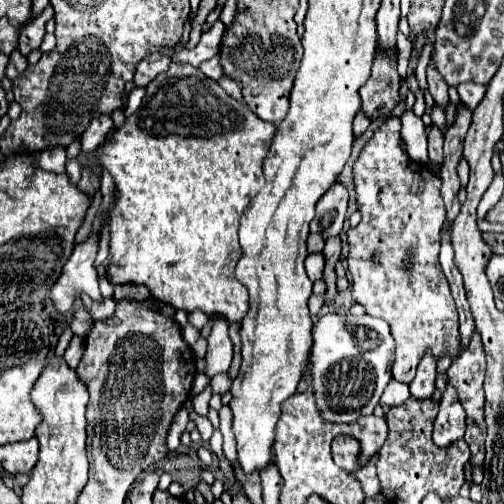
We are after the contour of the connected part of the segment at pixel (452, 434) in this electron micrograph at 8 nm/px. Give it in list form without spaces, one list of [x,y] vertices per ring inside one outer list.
[[[452,385],[446,387],[442,399],[440,399],[440,411],[434,423],[434,443],[438,447],[450,447],[458,439],[464,437],[464,409],[458,403],[456,391]]]

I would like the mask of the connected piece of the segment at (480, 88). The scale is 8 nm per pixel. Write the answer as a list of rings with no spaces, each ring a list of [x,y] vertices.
[[[462,83],[458,87],[460,101],[468,111],[474,111],[478,107],[478,103],[484,99],[484,91],[486,91],[486,87],[484,85],[476,85],[476,83]]]

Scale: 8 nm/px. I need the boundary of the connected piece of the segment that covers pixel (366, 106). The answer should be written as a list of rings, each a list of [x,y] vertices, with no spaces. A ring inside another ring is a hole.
[[[380,51],[374,57],[372,75],[360,89],[362,111],[370,117],[386,117],[398,105],[398,71],[396,61],[384,57]]]

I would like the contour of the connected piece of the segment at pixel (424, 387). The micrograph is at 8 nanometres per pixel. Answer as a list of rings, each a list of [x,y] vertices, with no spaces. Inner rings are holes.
[[[430,353],[424,355],[424,359],[418,365],[418,373],[414,377],[414,381],[408,385],[412,397],[416,399],[430,399],[436,391],[434,387],[434,379],[436,379],[436,361]]]

